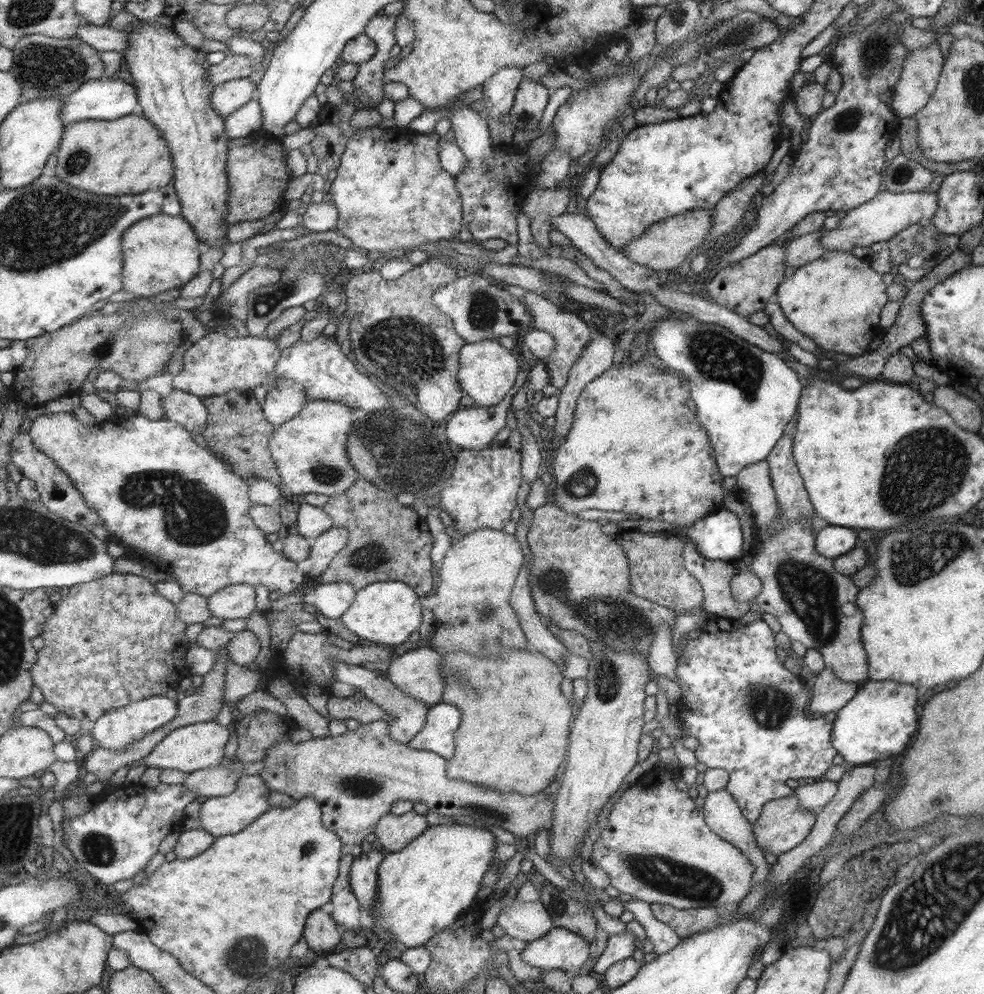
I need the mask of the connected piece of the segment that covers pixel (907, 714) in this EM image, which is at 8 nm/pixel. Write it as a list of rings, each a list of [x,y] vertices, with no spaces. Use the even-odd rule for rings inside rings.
[[[869,681],[863,684],[850,702],[847,702],[838,712],[834,719],[835,728],[832,729],[831,742],[836,751],[844,759],[848,767],[868,765],[872,760],[885,760],[890,756],[898,755],[906,750],[912,736],[918,730],[918,690],[912,683]]]

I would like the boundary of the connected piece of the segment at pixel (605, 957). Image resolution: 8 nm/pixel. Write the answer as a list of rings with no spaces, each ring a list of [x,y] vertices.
[[[632,931],[609,935],[606,948],[594,964],[594,972],[599,973],[601,977],[612,965],[632,957],[634,950],[636,950],[636,936]]]

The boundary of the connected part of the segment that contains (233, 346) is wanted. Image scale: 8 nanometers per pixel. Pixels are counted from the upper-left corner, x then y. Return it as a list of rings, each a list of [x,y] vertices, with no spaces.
[[[209,332],[183,355],[183,370],[173,378],[173,388],[197,397],[226,394],[230,390],[253,391],[267,378],[276,375],[276,363],[282,350],[268,336],[230,338],[224,332]]]

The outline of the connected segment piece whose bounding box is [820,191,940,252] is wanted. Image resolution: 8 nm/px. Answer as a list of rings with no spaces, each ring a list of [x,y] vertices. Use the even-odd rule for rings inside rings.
[[[881,191],[879,197],[849,210],[833,230],[824,228],[822,237],[820,237],[820,246],[824,246],[826,251],[850,252],[856,246],[870,247],[876,242],[886,242],[912,225],[918,226],[930,222],[938,212],[939,206],[936,193],[900,192],[893,194],[889,191]]]

